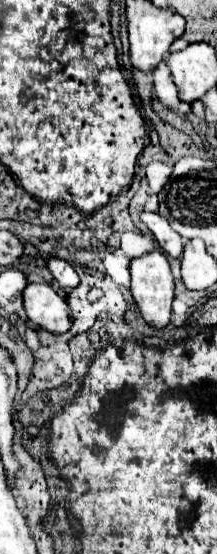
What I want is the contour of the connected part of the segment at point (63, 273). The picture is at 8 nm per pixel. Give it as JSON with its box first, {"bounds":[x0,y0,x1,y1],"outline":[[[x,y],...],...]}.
{"bounds":[47,258,79,290],"outline":[[[49,258],[47,266],[49,266],[51,274],[55,276],[55,280],[59,282],[61,288],[73,290],[79,286],[79,274],[75,272],[75,268],[69,262],[65,262],[61,258]]]}

